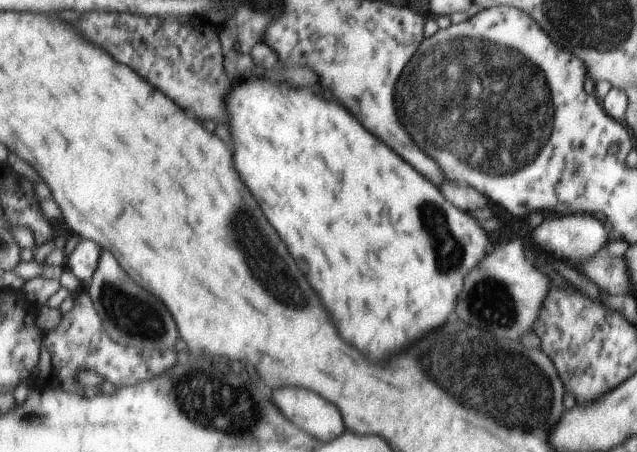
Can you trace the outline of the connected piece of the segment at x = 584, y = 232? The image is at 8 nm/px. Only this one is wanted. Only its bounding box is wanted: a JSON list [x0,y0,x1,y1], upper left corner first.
[531,214,611,262]

